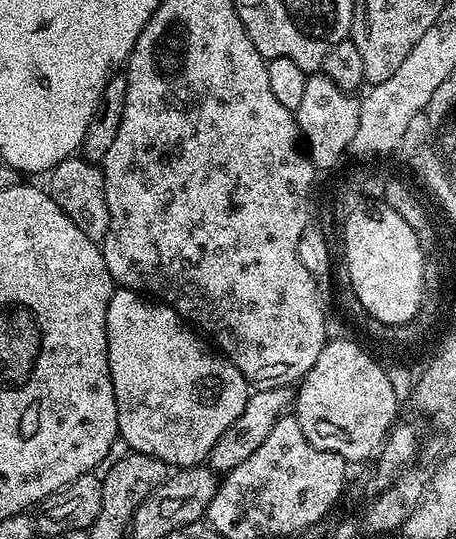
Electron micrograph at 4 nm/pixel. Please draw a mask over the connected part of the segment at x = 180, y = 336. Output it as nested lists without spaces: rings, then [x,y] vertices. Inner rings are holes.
[[[127,287],[115,289],[112,297],[106,303],[106,348],[108,349],[108,369],[112,377],[112,389],[118,410],[119,436],[130,446],[131,452],[139,455],[154,455],[174,469],[199,466],[209,456],[216,441],[220,441],[220,433],[224,433],[224,429],[228,429],[228,425],[232,425],[232,421],[236,421],[236,417],[240,417],[240,413],[244,413],[244,405],[252,394],[251,384],[247,383],[246,378],[240,373],[240,369],[236,369],[236,365],[232,365],[229,359],[215,353],[211,344],[197,330],[187,326],[182,316],[175,313],[169,303],[155,301],[145,294],[129,291]]]

